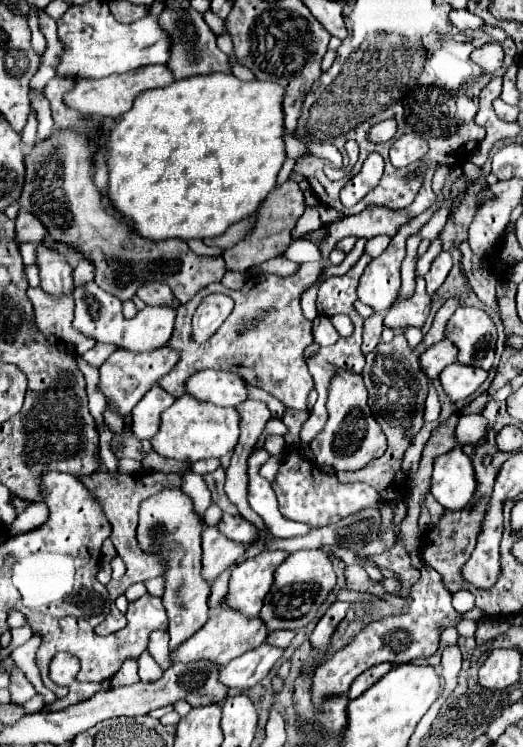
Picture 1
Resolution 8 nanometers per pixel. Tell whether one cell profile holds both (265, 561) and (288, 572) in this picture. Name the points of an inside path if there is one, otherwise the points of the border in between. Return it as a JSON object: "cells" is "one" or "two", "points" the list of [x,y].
{"cells":"two","points":[[263,604],[266,594],[269,594],[272,587],[274,572],[278,569],[278,566],[282,565],[282,562],[286,561],[288,553]]}

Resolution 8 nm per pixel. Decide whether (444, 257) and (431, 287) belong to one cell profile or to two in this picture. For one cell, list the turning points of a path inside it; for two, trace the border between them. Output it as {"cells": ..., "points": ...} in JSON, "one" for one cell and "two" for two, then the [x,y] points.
{"cells":"one","points":[[442,273]]}

